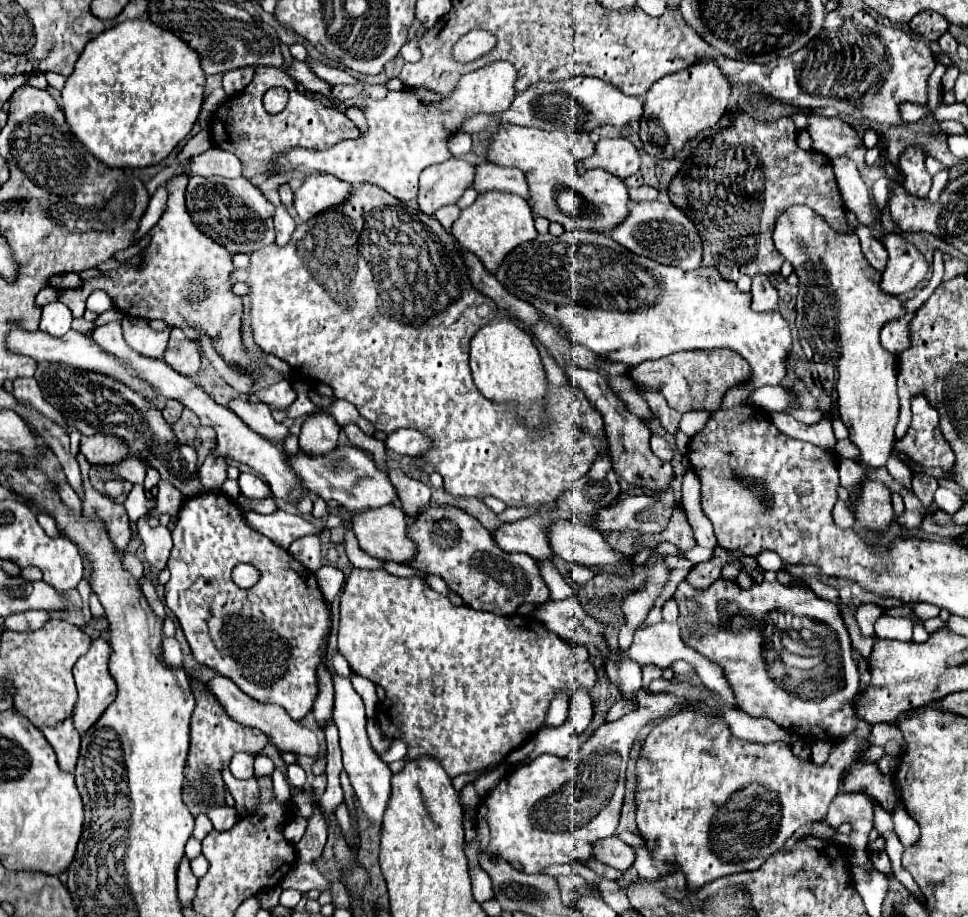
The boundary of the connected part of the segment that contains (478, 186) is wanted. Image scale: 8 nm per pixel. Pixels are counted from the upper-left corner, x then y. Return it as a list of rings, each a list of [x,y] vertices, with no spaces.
[[[488,161],[476,165],[474,169],[476,169],[476,177],[474,177],[472,187],[478,193],[506,191],[506,193],[514,193],[514,195],[520,195],[524,199],[530,199],[528,189],[526,189],[526,179],[524,179],[522,171],[510,169],[510,167],[492,165]]]

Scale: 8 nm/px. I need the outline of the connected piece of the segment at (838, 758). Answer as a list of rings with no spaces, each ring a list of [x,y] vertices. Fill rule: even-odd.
[[[682,709],[662,719],[644,739],[636,759],[636,823],[640,837],[652,853],[666,865],[684,871],[688,889],[704,887],[730,873],[754,871],[768,857],[778,853],[794,831],[806,823],[826,817],[830,801],[840,793],[840,777],[862,753],[862,739],[850,735],[832,747],[824,765],[798,759],[782,741],[764,745],[736,739],[722,717],[708,717],[694,709]]]

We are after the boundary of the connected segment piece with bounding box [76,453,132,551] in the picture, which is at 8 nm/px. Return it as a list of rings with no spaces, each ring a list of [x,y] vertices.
[[[82,453],[76,455],[76,461],[78,461],[80,471],[82,471],[82,487],[84,487],[82,511],[84,511],[84,515],[94,515],[94,517],[104,519],[110,539],[114,541],[114,545],[116,545],[120,551],[124,551],[124,547],[128,545],[128,541],[130,541],[130,537],[132,537],[130,519],[128,519],[128,515],[126,515],[124,505],[116,503],[114,499],[110,499],[108,495],[96,491],[96,489],[90,485],[88,475],[84,475],[84,473],[90,471],[90,463],[86,461],[86,457],[84,457]]]

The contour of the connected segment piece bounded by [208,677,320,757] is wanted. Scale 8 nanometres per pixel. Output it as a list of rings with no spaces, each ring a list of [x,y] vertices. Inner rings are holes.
[[[214,677],[212,681],[208,681],[208,689],[216,695],[216,699],[220,701],[220,705],[228,711],[228,715],[232,719],[236,719],[242,725],[248,727],[256,727],[262,733],[266,733],[268,737],[274,739],[274,745],[284,753],[298,753],[298,755],[308,755],[308,757],[318,757],[318,737],[314,735],[314,731],[310,731],[308,727],[304,727],[300,721],[290,719],[290,715],[286,715],[284,707],[272,705],[272,703],[258,703],[256,699],[250,699],[240,687],[236,687],[230,679],[226,677]]]

